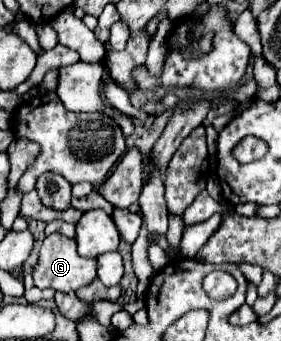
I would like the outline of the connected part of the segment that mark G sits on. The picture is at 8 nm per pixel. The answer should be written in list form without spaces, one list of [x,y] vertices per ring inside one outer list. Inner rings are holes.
[[[50,234],[44,238],[44,244],[40,248],[40,258],[34,266],[34,284],[38,288],[52,288],[56,292],[70,292],[78,290],[82,286],[88,286],[96,278],[96,260],[94,258],[82,258],[76,250],[76,240],[64,236],[64,234]]]

